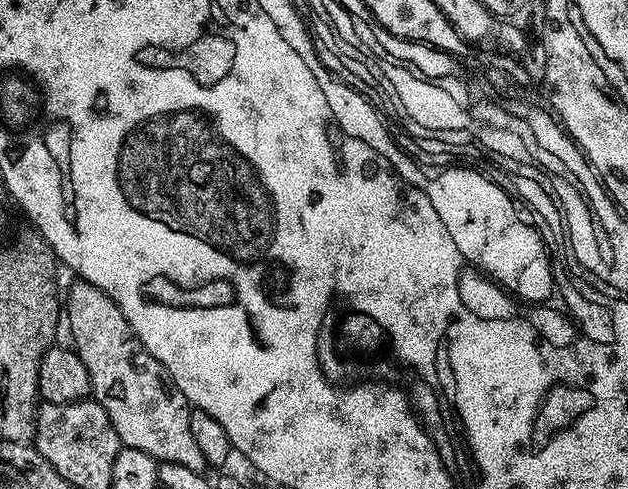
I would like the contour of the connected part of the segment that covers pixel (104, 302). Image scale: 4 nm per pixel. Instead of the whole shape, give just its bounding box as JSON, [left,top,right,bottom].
[65,280,207,471]

